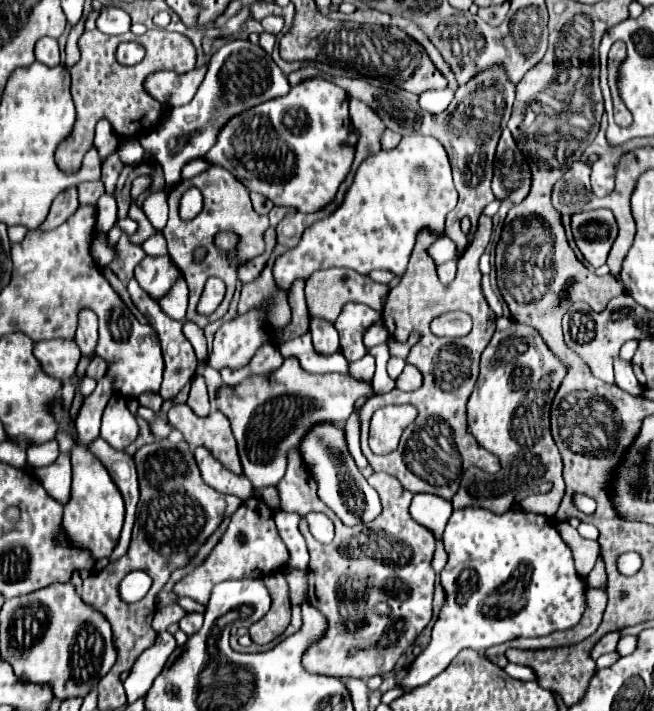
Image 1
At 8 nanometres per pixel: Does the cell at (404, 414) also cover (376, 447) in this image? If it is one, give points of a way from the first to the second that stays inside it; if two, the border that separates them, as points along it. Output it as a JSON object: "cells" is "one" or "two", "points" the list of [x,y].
{"cells":"one","points":[[387,434]]}

